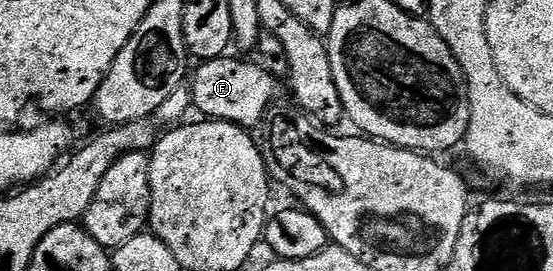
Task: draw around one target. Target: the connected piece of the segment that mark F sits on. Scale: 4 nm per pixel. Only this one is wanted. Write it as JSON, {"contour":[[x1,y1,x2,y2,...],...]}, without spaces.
{"contour":[[225,55,203,62,199,66,200,70,197,73,195,70,191,74,190,96,195,112,204,113,200,115,205,118,213,121,228,121,231,125,252,131,255,130,255,125,265,124,273,108,271,105,280,97,282,81,281,78,270,75,255,60,239,61,232,56]]}

